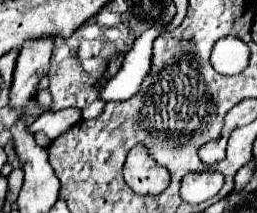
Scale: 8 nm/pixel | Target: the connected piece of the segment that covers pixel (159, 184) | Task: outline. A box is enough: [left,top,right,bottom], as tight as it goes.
[124,145,170,195]

